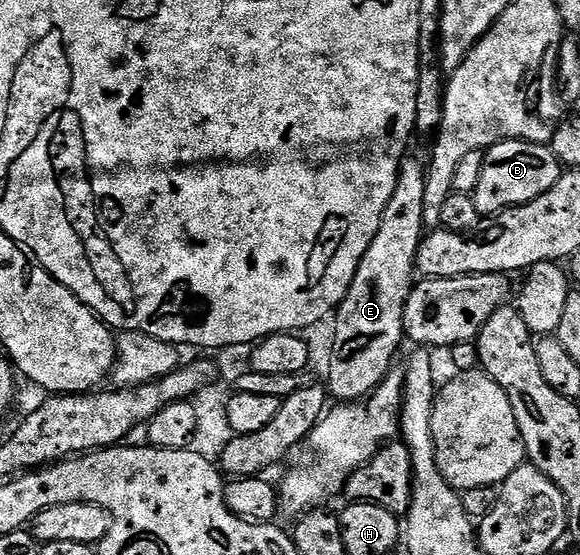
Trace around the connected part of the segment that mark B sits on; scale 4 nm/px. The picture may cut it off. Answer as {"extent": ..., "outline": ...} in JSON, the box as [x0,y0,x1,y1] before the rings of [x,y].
{"extent":[471,141,562,215],"outline":[[[501,141],[485,153],[483,172],[479,174],[479,183],[471,195],[482,215],[501,213],[514,205],[525,205],[555,187],[562,172],[561,160],[548,145],[530,141]]]}

